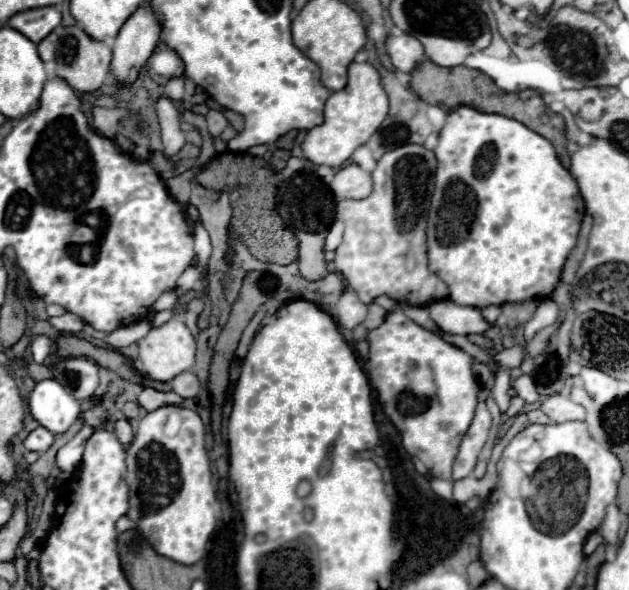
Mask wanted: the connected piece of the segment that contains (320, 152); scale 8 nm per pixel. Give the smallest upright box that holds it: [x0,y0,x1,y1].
[300,63,388,167]

